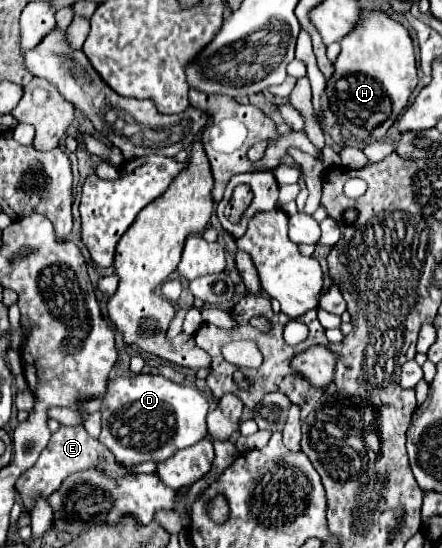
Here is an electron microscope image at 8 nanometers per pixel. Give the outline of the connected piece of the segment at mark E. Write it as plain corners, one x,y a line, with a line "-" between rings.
60,426
52,434
52,438
50,438
46,450
40,454
38,462
30,470
22,472
18,482
16,482
16,488
18,488
18,492
22,496
22,502
24,502
24,508
30,510
36,496
48,498
54,490
58,490
58,486
62,484
66,474
72,474
72,472
78,472
78,470
86,470
90,466
98,466
100,470
104,470
110,476
126,474
126,470
114,460
114,456
110,456
110,452
96,438
92,438
84,430
84,426

